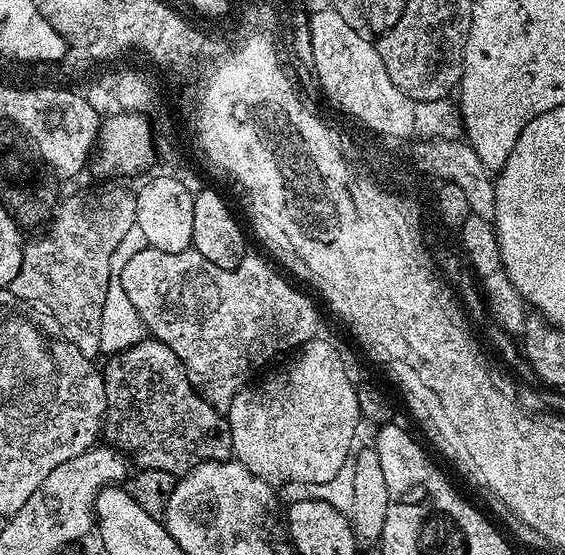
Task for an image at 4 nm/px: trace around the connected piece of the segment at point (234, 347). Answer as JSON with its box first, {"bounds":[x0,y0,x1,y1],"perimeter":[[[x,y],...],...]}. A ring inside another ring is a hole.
{"bounds":[119,246,321,410],"perimeter":[[[146,246],[121,267],[119,276],[123,294],[127,294],[127,302],[135,306],[146,333],[175,350],[175,358],[179,358],[198,394],[218,410],[229,409],[235,394],[250,383],[253,368],[261,368],[280,352],[288,348],[300,349],[301,345],[319,336],[317,327],[321,324],[321,316],[312,298],[292,288],[267,261],[253,254],[241,259],[239,266],[223,270],[215,266],[215,262],[207,262],[207,258],[192,246],[179,254],[167,254],[167,250]]]}

